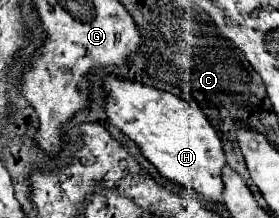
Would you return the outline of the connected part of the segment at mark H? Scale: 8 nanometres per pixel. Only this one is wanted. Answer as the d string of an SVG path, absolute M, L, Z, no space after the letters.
M114 76L104 78L104 88L108 94L106 114L110 122L140 146L142 154L164 178L188 186L214 202L222 200L222 172L226 166L224 146L196 100L186 102L170 92L156 90L140 82L118 80Z

